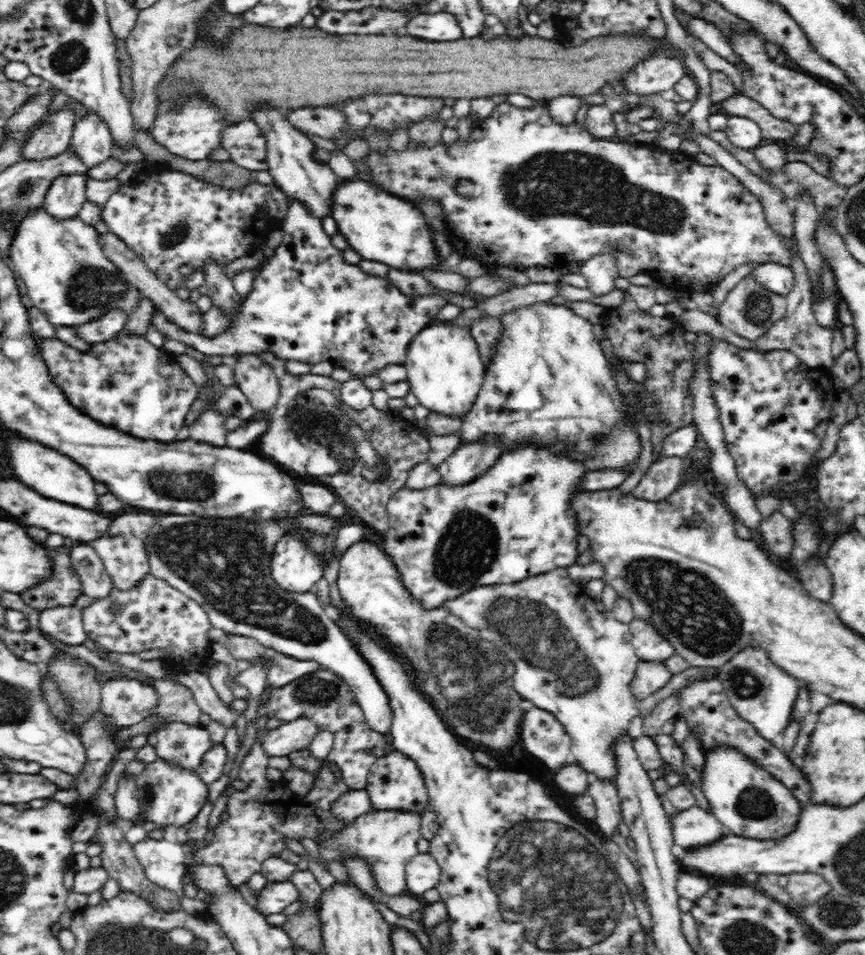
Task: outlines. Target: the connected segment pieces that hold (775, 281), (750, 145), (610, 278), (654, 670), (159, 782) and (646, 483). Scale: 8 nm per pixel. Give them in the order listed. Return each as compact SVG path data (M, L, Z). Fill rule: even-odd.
M767 262L757 265L749 278L754 278L761 288L786 296L795 286L795 274L791 267L782 263Z
M729 115L725 133L737 148L754 150L765 143L758 123L744 116Z
M612 253L597 254L584 260L580 271L588 281L589 292L594 296L608 294L615 290L616 278L620 277L616 267L616 256Z
M639 662L635 678L631 683L632 695L637 696L637 701L652 699L654 693L670 682L672 673L668 671L665 662Z
M156 758L154 762L146 764L144 772L135 777L138 803L142 808L142 816L138 824L149 821L149 824L158 828L177 828L190 823L200 812L200 809L209 800L208 785L197 775L195 770L177 766L167 759Z
M662 457L653 462L634 488L636 497L659 501L670 494L681 481L684 470L684 457Z

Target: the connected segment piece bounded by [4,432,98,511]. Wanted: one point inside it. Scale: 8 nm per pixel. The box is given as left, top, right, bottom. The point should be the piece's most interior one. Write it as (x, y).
(43, 468)

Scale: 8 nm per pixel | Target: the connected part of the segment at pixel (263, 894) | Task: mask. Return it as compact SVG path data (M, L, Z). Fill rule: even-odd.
M269 882L257 894L258 910L262 914L278 914L299 900L299 890L290 882Z

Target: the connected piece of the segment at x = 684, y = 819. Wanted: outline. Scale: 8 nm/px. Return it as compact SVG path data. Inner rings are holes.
M696 804L676 811L671 816L670 827L673 844L678 844L684 850L711 846L720 838L730 835L730 829L716 819L712 810L703 810Z

